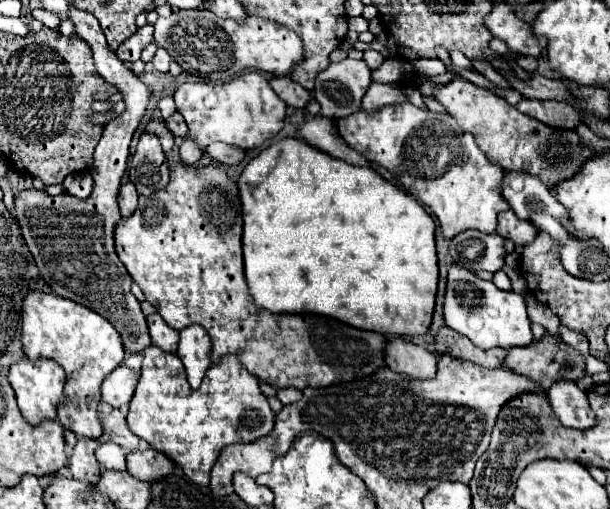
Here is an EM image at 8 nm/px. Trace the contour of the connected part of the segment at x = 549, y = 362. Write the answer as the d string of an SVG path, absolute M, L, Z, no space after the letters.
M545 332L545 336L525 348L511 348L507 358L505 358L505 368L523 374L539 384L543 384L545 390L551 388L553 382L557 380L569 380L569 382L577 382L581 376L585 376L585 358L579 350L571 348L569 344L565 344L559 336L553 336L549 332Z

